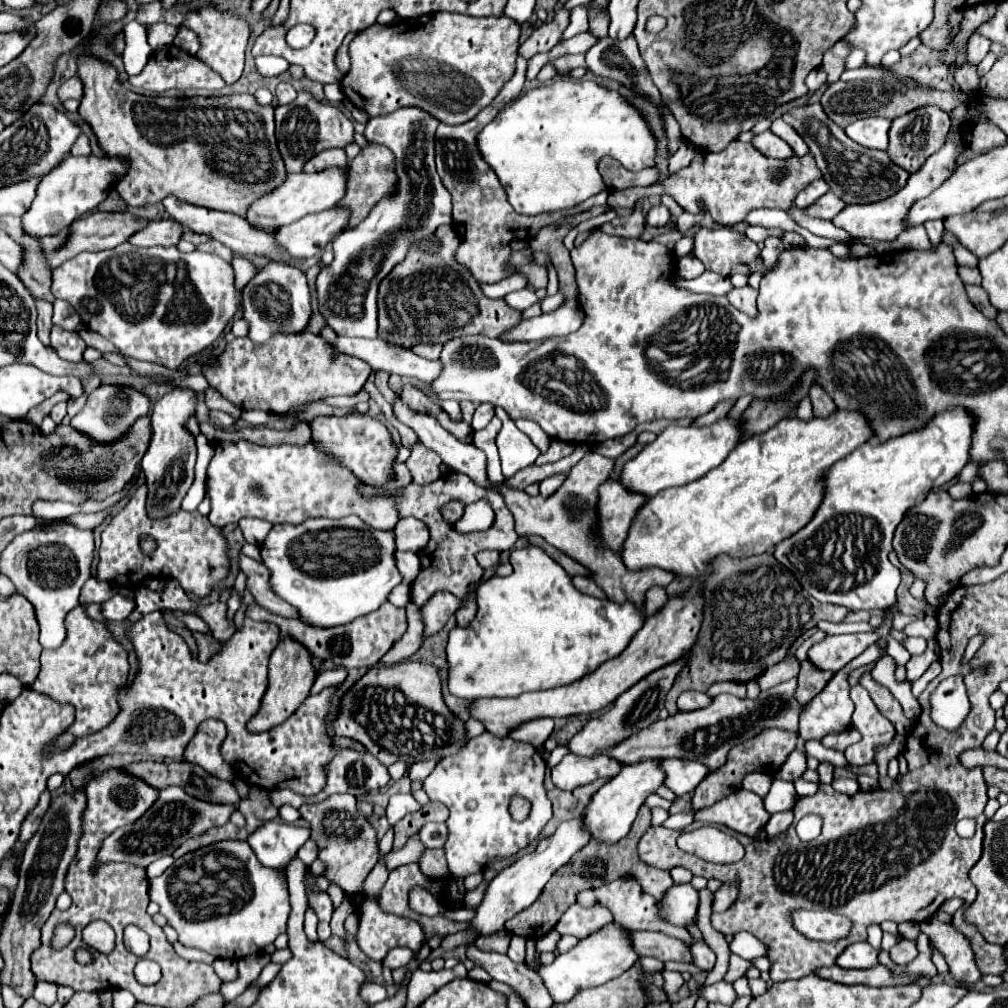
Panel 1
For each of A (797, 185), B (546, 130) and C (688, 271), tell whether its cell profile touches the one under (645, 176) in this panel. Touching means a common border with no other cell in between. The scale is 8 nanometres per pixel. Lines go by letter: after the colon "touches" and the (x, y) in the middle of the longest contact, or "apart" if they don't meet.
A: touches (631, 187)
B: touches (621, 164)
C: apart

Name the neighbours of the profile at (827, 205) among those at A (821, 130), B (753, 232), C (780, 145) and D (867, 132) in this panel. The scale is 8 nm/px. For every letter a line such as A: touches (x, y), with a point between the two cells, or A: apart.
A: touches (839, 197)
B: apart
C: apart
D: apart

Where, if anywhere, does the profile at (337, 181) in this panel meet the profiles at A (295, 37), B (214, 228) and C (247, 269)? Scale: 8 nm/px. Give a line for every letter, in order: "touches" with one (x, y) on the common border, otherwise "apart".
A: apart
B: touches (253, 226)
C: apart

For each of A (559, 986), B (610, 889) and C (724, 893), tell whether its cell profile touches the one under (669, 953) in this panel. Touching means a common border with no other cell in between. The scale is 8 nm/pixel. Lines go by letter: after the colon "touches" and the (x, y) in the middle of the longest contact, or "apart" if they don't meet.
A: touches (631, 946)
B: touches (661, 933)
C: apart

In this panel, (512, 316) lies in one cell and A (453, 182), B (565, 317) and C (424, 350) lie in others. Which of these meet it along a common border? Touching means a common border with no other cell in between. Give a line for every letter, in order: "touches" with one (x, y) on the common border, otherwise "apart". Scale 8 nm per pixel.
A: touches (457, 261)
B: touches (512, 330)
C: touches (426, 342)

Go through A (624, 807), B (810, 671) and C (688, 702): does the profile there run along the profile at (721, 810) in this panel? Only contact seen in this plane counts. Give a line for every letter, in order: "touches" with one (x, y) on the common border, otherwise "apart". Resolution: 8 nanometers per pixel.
A: apart
B: apart
C: apart

